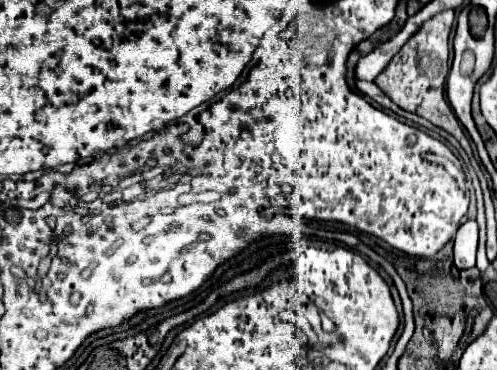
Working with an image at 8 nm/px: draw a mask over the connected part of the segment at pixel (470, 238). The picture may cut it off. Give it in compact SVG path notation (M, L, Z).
M467 220L455 236L455 266L457 268L473 268L475 266L475 252L479 242L479 228L475 220Z

